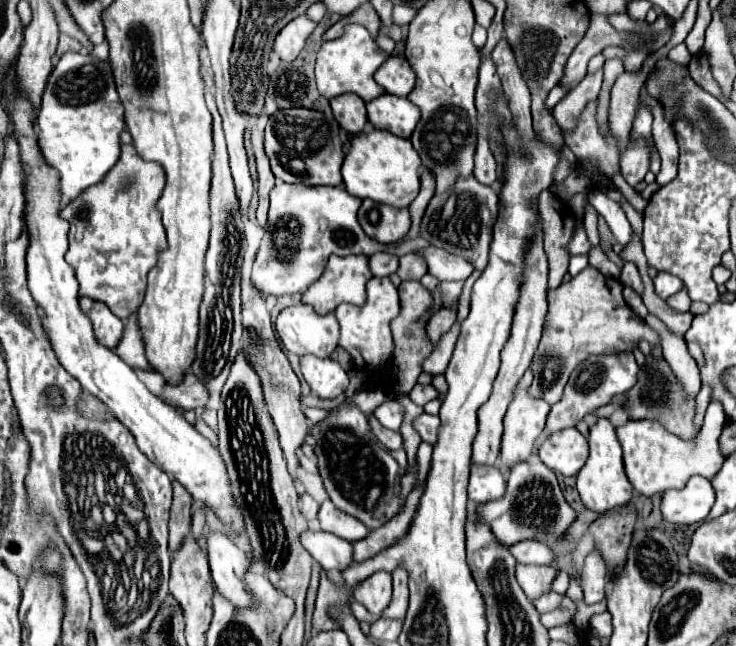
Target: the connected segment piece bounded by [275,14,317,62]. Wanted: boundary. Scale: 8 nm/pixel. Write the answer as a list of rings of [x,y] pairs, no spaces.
[[[305,14],[291,20],[275,38],[275,48],[285,62],[293,62],[301,48],[305,46],[305,40],[311,36],[311,32],[317,28],[317,22],[307,18]]]

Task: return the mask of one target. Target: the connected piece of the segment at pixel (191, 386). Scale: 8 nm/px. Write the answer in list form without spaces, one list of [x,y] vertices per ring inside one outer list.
[[[187,372],[179,386],[165,384],[163,398],[175,402],[183,410],[193,410],[193,408],[207,406],[209,392],[205,392],[205,384],[201,384],[201,380],[197,380],[197,376],[193,376],[193,372]]]

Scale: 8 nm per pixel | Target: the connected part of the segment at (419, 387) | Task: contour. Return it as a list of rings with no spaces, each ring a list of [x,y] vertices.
[[[415,384],[413,390],[409,392],[409,398],[417,404],[417,406],[425,406],[429,400],[435,400],[439,396],[439,392],[435,390],[433,384]]]

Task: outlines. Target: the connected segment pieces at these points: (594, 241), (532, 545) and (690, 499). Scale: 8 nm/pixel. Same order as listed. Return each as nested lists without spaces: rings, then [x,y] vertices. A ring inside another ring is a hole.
[[[591,204],[585,207],[585,216],[583,217],[584,228],[592,247],[598,246],[600,237],[597,230],[598,214]]]
[[[525,540],[509,548],[513,552],[513,558],[521,564],[553,564],[553,550],[537,540]]]
[[[691,476],[683,490],[663,492],[661,512],[663,518],[675,526],[699,524],[707,518],[715,502],[715,490],[703,476]]]

